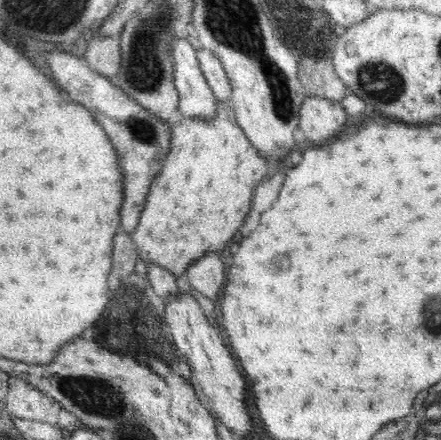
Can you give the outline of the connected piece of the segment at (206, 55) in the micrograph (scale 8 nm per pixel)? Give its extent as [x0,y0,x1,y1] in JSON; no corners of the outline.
[196,49,231,102]

